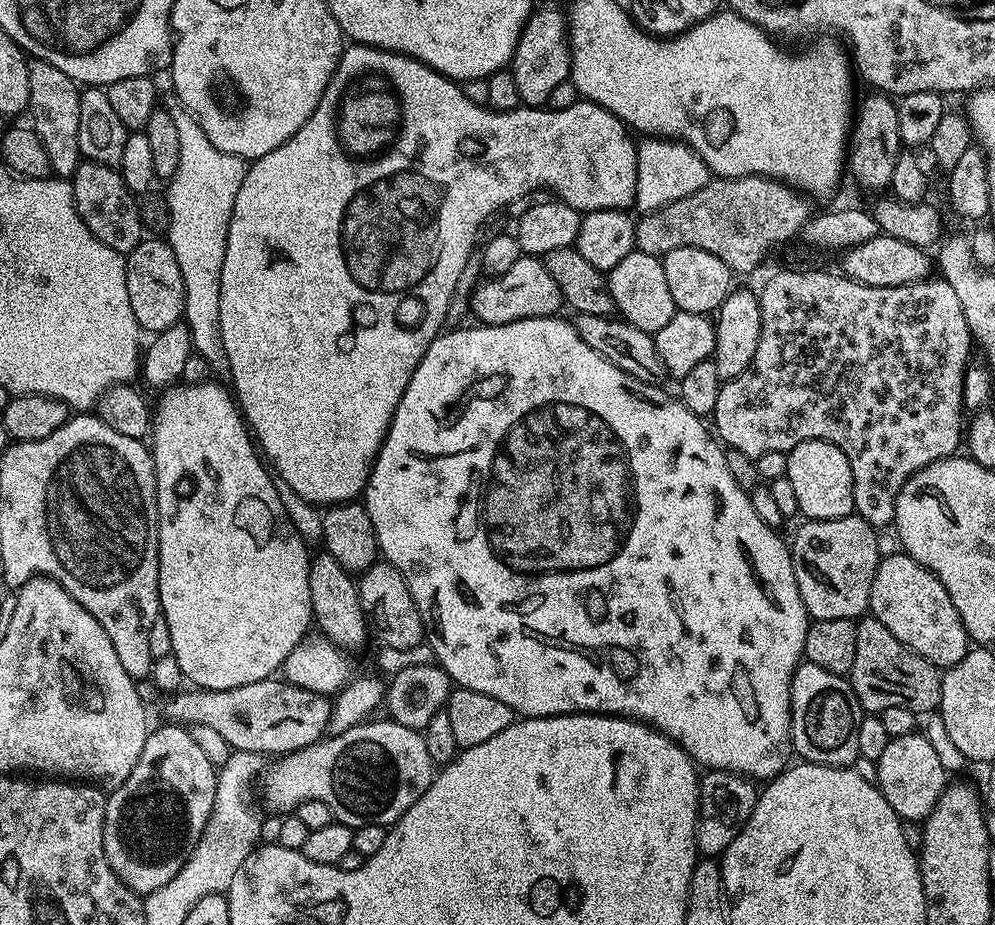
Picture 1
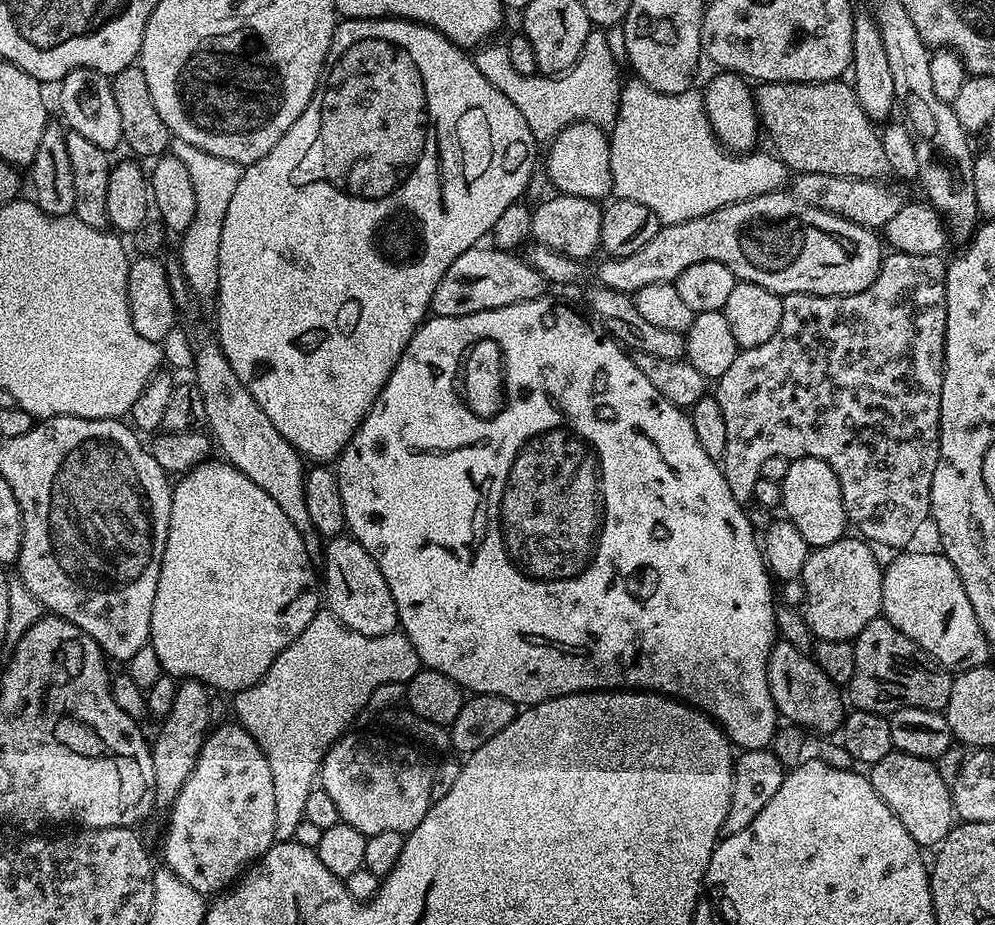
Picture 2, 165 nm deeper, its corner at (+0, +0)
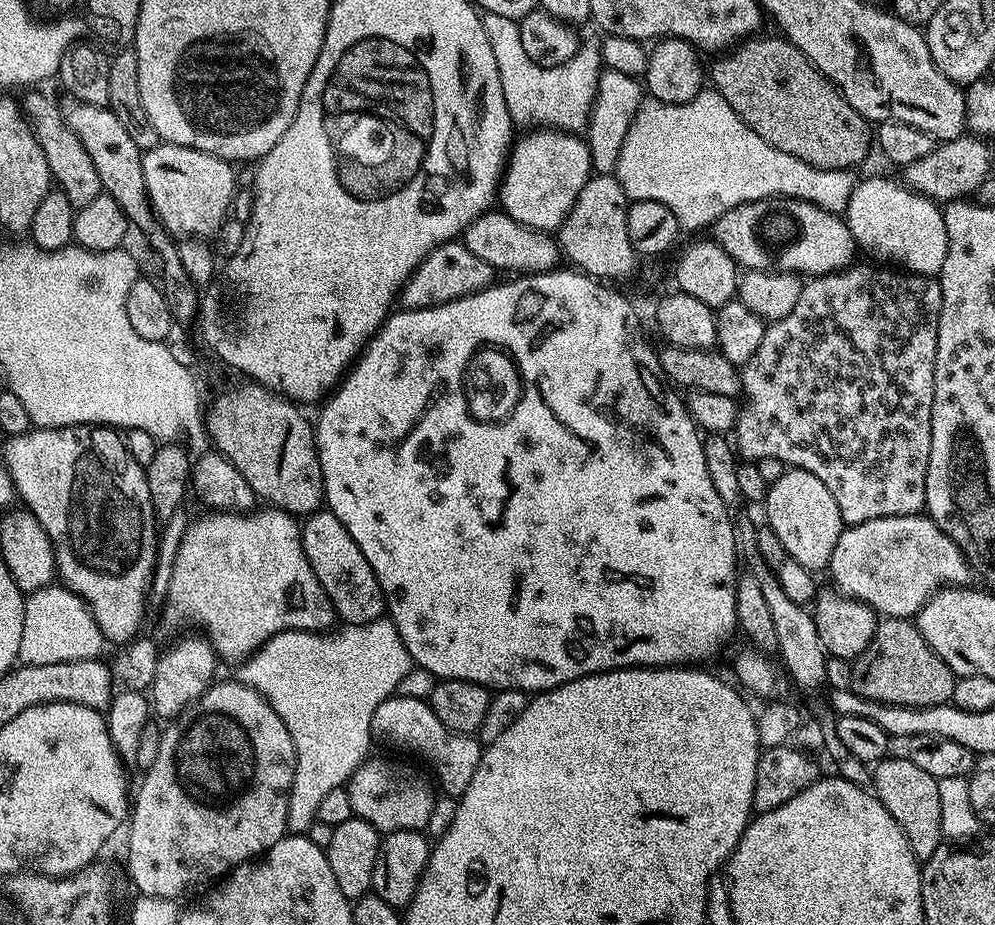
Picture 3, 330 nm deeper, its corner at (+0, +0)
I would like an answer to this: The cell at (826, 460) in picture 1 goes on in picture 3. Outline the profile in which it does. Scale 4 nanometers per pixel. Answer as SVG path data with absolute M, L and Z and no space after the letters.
M789 467L782 478L778 478L778 482L768 485L768 497L763 502L762 511L768 515L765 516L766 523L774 530L774 534L778 534L778 542L782 542L787 559L798 562L798 566L813 574L820 574L820 571L823 573L827 569L834 554L834 546L838 546L838 538L846 525L838 514L838 502L834 502L830 490L826 490L826 486L822 486L822 482L814 478L814 474L804 468Z

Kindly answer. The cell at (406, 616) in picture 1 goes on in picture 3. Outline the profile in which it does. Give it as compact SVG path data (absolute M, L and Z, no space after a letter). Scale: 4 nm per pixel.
M327 510L313 512L303 521L300 537L302 550L306 550L306 558L314 574L318 574L322 590L326 590L333 610L341 621L344 620L345 625L369 624L385 615L386 605L382 586L370 562L366 562L366 554L358 550L358 542L350 538L350 530L346 530L346 526L338 522L336 515Z

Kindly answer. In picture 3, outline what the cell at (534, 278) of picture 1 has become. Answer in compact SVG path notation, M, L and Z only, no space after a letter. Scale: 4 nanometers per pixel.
M449 242L438 245L418 267L412 271L408 281L401 286L398 304L404 310L422 310L481 292L493 283L493 269L476 258L463 243Z

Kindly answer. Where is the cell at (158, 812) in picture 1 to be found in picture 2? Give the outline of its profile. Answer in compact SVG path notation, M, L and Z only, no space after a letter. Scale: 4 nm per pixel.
M187 678L179 681L176 697L174 698L174 710L170 710L167 719L160 728L156 740L151 741L152 765L154 766L154 778L156 779L156 801L157 805L171 805L176 796L182 790L186 778L196 765L198 754L204 745L204 737L210 731L208 724L208 695L209 689L198 680Z

